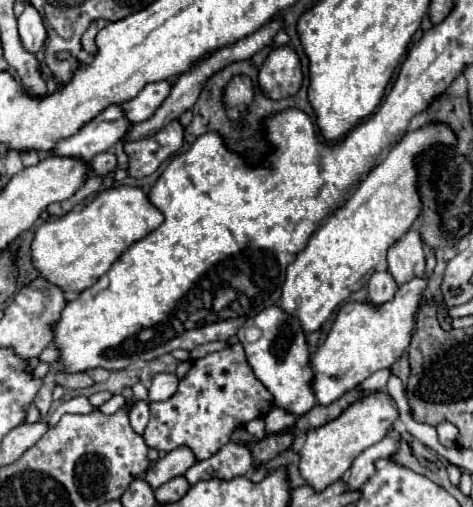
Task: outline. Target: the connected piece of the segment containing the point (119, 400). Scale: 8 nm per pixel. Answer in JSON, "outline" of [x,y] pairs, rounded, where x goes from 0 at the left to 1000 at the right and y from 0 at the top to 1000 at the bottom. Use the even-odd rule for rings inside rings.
{"outline":[[[252,779],[252,783],[235,783],[226,795],[218,795],[218,799],[214,799],[214,803],[205,803],[205,807],[209,807],[214,815],[222,815],[222,819],[235,819],[235,815],[252,811],[260,795],[264,795],[264,787]]]}

